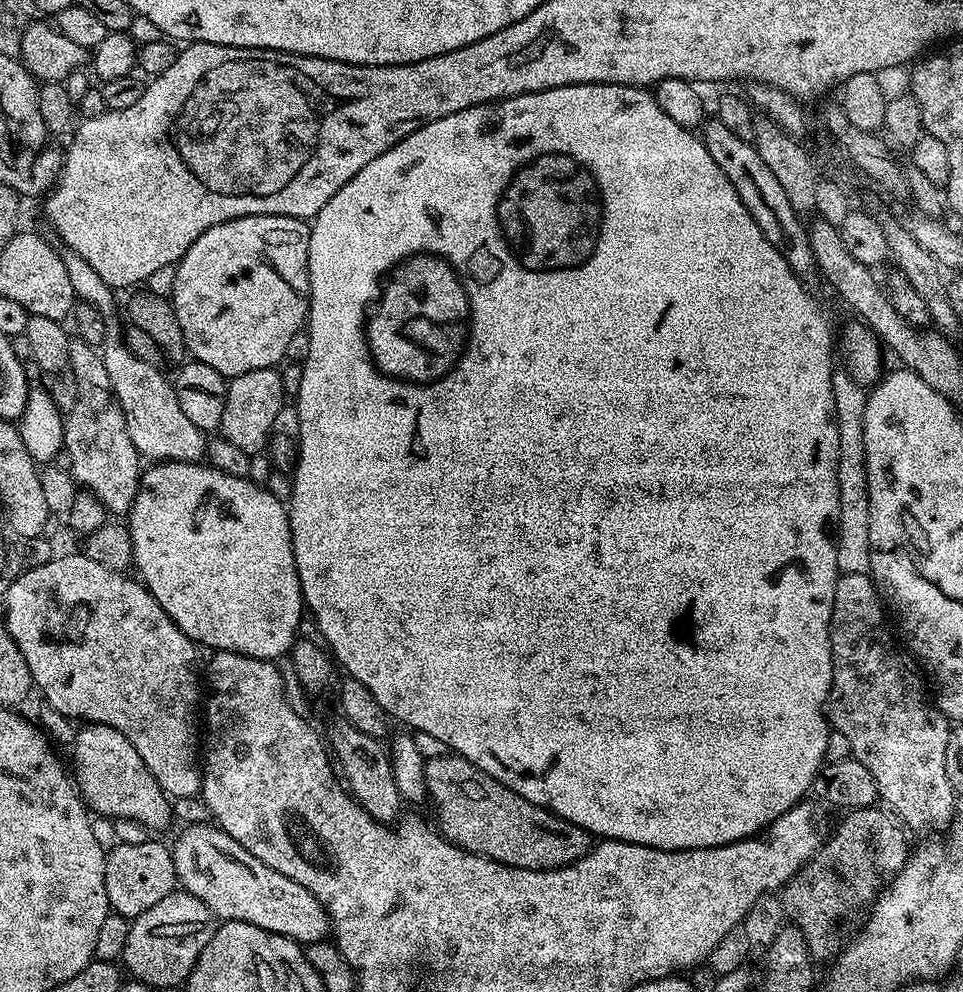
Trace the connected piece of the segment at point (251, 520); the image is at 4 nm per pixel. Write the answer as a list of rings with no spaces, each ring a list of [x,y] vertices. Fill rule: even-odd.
[[[165,460],[153,463],[148,467],[143,469],[140,477],[140,489],[136,492],[132,509],[126,514],[126,525],[133,542],[132,561],[135,570],[140,571],[139,579],[148,589],[148,593],[159,602],[162,610],[166,610],[166,614],[170,614],[173,622],[197,645],[205,644],[208,650],[237,652],[250,658],[273,662],[279,661],[279,656],[287,657],[298,639],[300,619],[306,616],[306,605],[294,562],[292,531],[288,525],[288,510],[285,501],[283,499],[280,501],[274,493],[267,492],[266,489],[259,488],[256,484],[251,484],[253,482],[251,479],[243,476],[231,476],[204,462],[191,464],[181,460]]]

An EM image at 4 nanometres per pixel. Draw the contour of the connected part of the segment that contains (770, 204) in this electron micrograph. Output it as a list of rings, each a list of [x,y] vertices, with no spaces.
[[[709,119],[702,128],[702,139],[710,158],[718,162],[718,170],[726,174],[730,186],[738,190],[738,198],[742,198],[742,206],[758,222],[758,230],[766,234],[766,238],[786,258],[786,262],[797,274],[813,271],[814,259],[812,247],[808,241],[808,231],[806,224],[803,224],[801,213],[790,206],[790,198],[786,198],[786,190],[782,190],[778,178],[774,178],[774,173],[770,171],[770,166],[762,162],[762,154],[758,154],[755,143],[750,140],[738,138],[738,134],[731,132],[720,120]]]

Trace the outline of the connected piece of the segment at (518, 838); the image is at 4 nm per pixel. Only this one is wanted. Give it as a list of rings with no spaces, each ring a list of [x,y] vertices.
[[[449,754],[427,761],[425,784],[431,803],[436,803],[452,819],[457,834],[461,836],[459,839],[469,840],[464,842],[487,850],[486,855],[491,860],[506,866],[526,870],[564,868],[581,860],[590,850],[590,834],[585,828],[579,828],[574,822],[534,802],[526,802],[522,794],[510,790],[461,756]]]

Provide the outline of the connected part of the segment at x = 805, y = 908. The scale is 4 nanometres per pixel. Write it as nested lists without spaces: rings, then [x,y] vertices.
[[[887,807],[853,808],[836,828],[832,841],[825,843],[820,851],[784,885],[782,901],[787,919],[799,928],[813,961],[835,961],[844,951],[845,944],[852,939],[852,923],[869,911],[870,905],[882,889],[904,868],[910,855],[910,843],[904,837],[906,828]]]

